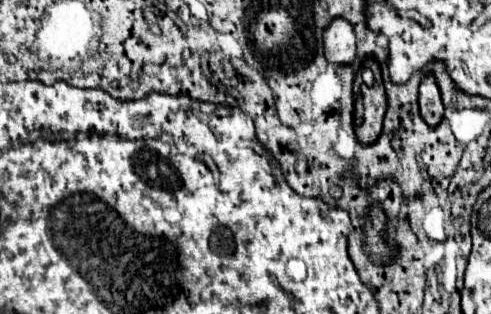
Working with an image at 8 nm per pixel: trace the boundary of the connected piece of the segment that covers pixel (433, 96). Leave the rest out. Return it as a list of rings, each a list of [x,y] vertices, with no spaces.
[[[424,74],[420,82],[420,114],[426,124],[436,126],[444,116],[444,106],[440,100],[440,88],[434,74]]]

